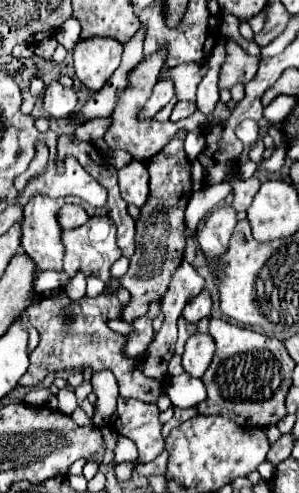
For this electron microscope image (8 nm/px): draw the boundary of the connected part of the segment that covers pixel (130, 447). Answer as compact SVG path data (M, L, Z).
M118 436L116 446L114 446L114 460L116 460L116 464L124 462L124 460L132 460L134 462L136 458L138 458L136 444L132 440L128 440L126 436Z

